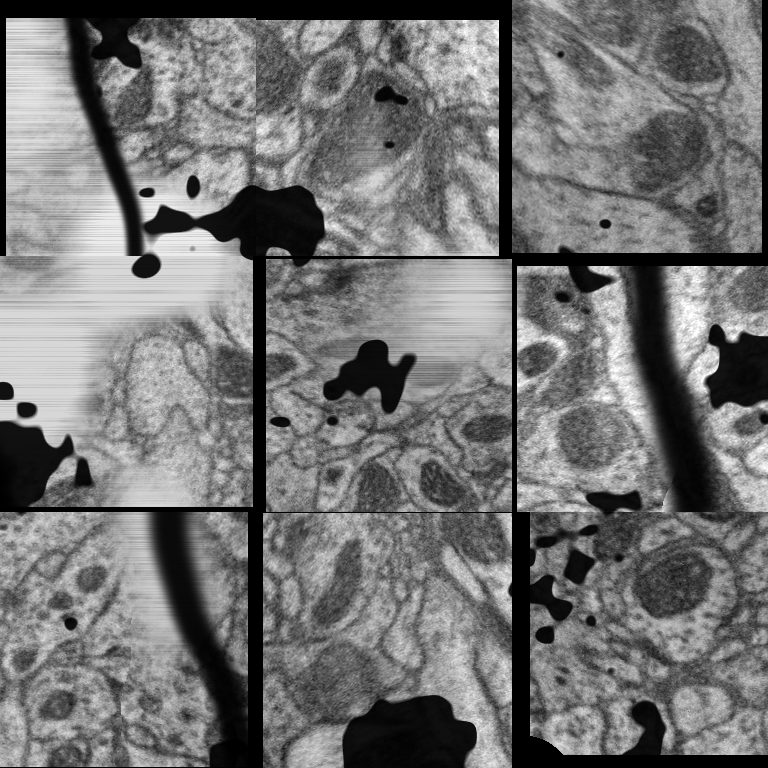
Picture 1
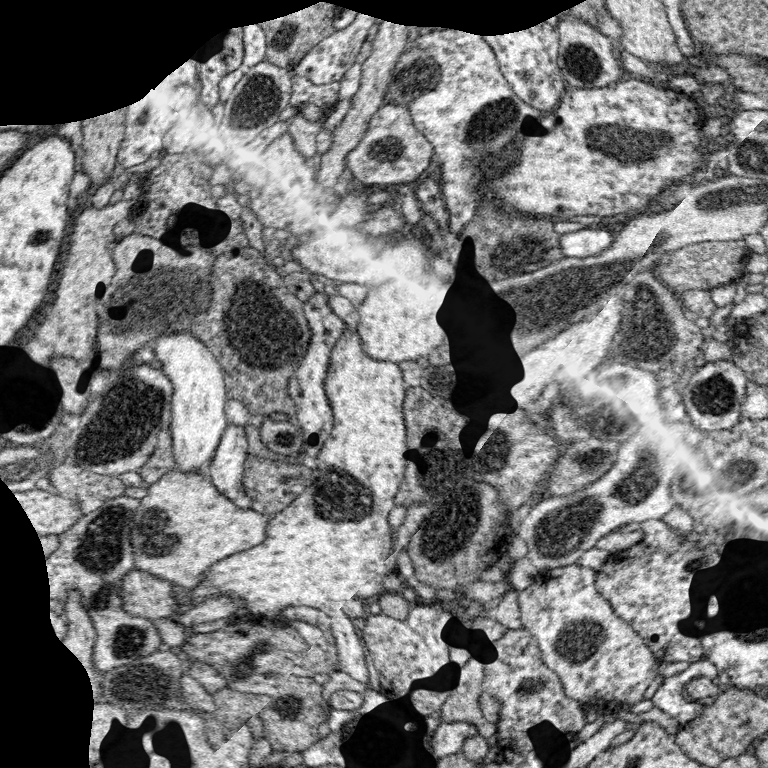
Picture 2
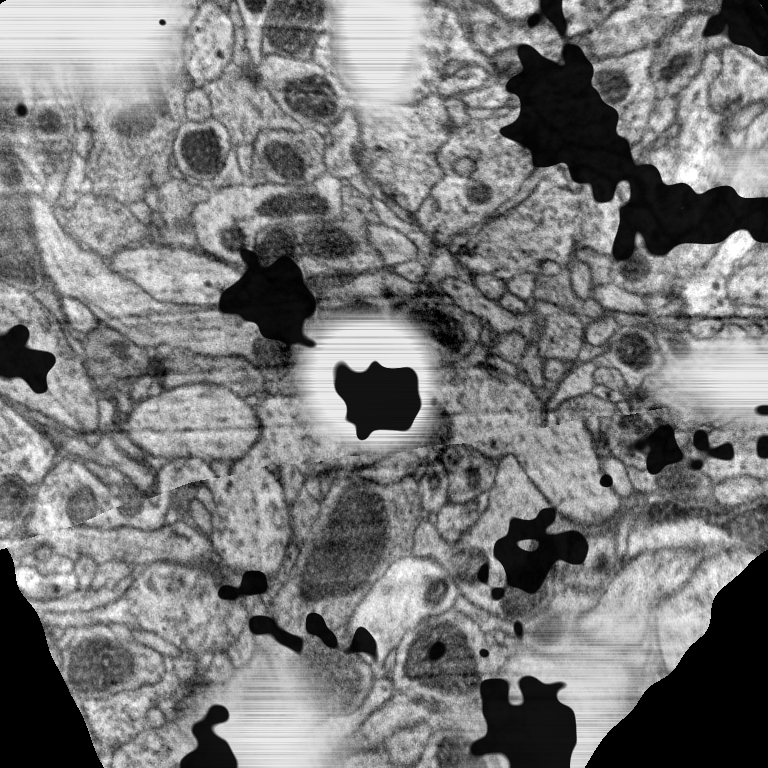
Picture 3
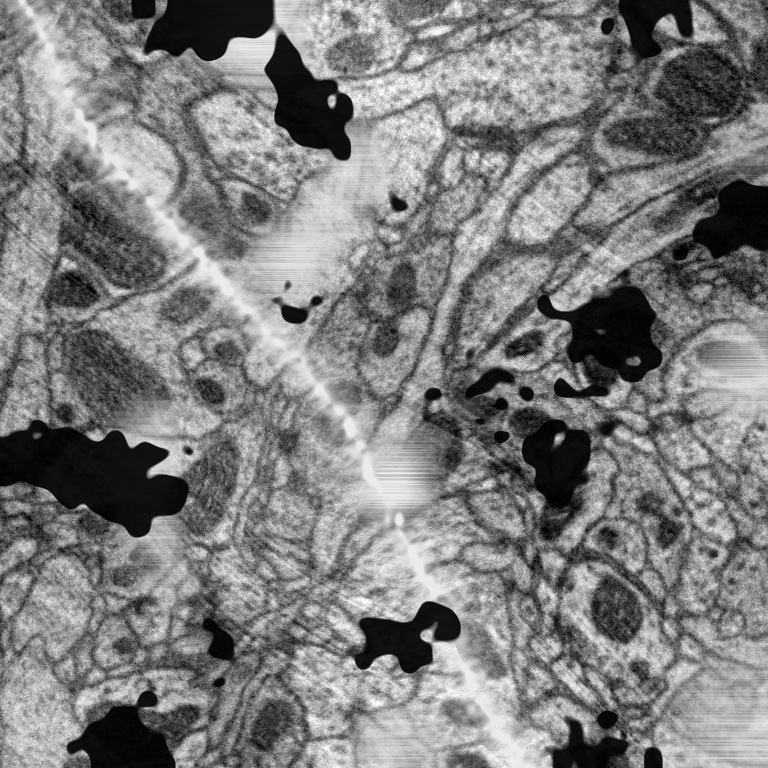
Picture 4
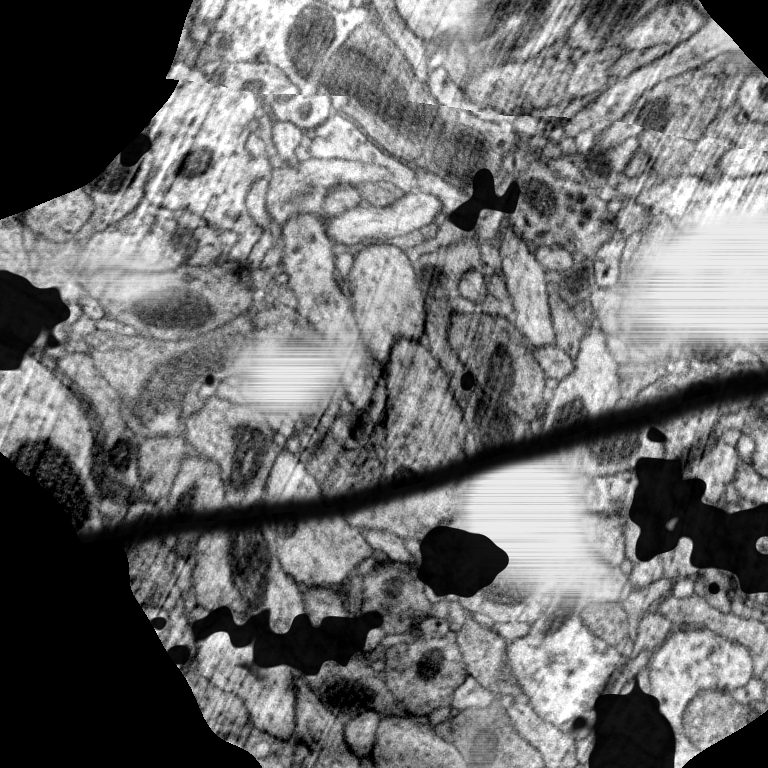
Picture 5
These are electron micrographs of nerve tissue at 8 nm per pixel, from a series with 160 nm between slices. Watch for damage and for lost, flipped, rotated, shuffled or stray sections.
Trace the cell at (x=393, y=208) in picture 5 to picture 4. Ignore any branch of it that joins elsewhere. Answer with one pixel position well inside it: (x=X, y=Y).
(x=257, y=144)

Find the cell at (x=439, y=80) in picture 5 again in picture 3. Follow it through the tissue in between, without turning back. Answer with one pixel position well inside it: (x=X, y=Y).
(x=79, y=318)

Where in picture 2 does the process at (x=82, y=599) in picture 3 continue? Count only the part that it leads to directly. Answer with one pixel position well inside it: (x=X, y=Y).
(x=305, y=132)

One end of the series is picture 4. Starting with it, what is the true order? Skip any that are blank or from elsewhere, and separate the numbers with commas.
4, 1, 3, 2, 5

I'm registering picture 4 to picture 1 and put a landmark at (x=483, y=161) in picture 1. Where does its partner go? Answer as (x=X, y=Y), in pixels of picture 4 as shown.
(x=536, y=172)

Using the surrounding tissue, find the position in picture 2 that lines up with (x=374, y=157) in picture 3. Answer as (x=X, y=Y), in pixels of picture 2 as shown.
(x=654, y=570)

